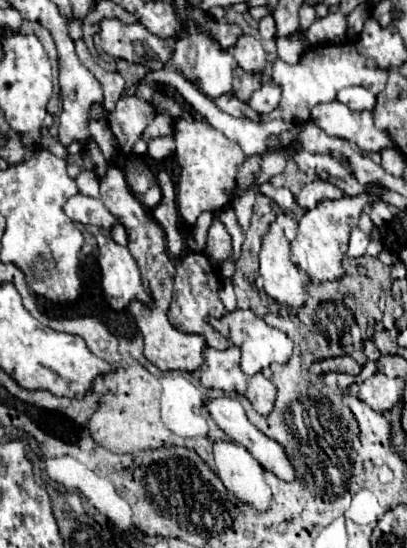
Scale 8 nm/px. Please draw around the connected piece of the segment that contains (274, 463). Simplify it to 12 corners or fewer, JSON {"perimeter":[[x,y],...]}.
{"perimeter":[[237,400],[207,406],[215,424],[281,480],[295,470],[275,440],[247,420]]}

